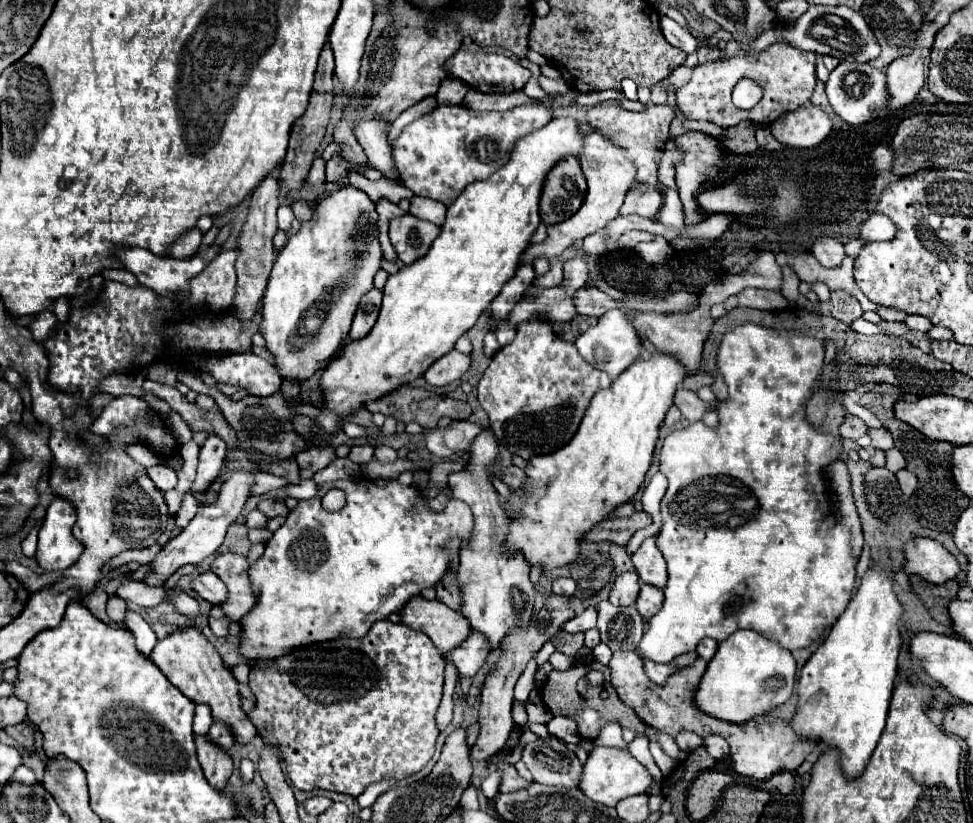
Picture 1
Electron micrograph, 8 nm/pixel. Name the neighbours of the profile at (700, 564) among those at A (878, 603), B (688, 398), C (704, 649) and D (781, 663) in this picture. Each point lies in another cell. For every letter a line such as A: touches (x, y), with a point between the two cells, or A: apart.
A: touches (843, 610)
B: touches (693, 422)
C: touches (705, 638)
D: touches (762, 634)

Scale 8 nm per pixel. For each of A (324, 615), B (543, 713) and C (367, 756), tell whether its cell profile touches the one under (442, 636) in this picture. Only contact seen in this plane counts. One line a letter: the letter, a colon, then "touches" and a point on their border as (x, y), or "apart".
A: touches (408, 601)
B: apart
C: touches (426, 636)

